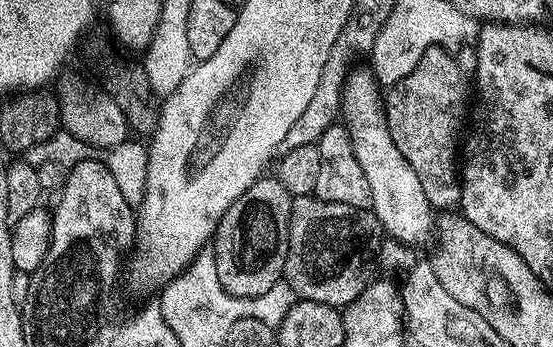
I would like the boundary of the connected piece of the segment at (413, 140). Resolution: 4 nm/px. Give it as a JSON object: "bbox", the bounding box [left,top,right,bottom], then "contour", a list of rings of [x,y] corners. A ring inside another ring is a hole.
{"bbox":[383,47,471,211],"contour":[[[432,47],[414,65],[406,77],[401,81],[388,86],[383,97],[385,106],[385,125],[391,131],[391,139],[395,147],[411,163],[411,171],[419,175],[419,183],[423,183],[425,198],[430,205],[438,210],[445,211],[456,206],[461,199],[461,187],[459,184],[459,137],[457,132],[461,129],[461,120],[466,120],[467,105],[465,100],[471,97],[471,65],[460,61],[456,52],[448,48]]]}

